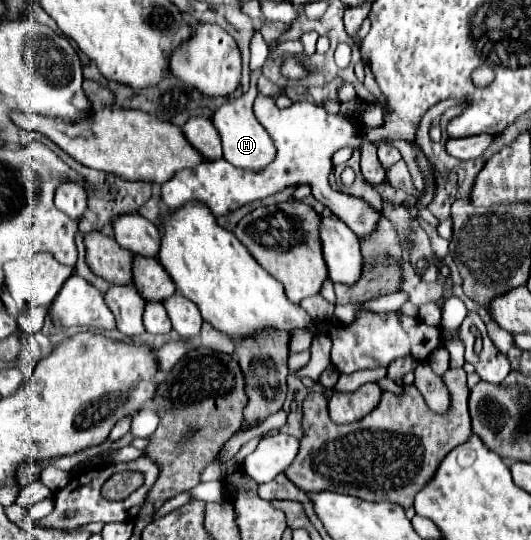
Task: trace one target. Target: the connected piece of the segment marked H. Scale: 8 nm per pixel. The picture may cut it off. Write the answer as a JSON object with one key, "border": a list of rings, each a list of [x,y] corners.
{"border":[[[262,67],[254,70],[251,73],[251,86],[247,94],[241,94],[239,98],[221,104],[211,116],[211,122],[213,122],[215,130],[219,132],[219,136],[221,136],[223,158],[227,162],[231,162],[233,166],[237,166],[237,168],[259,170],[259,168],[265,168],[275,158],[275,146],[273,146],[271,138],[267,138],[265,128],[255,120],[255,114],[253,114],[253,103],[258,94],[257,79],[262,73]]]}

